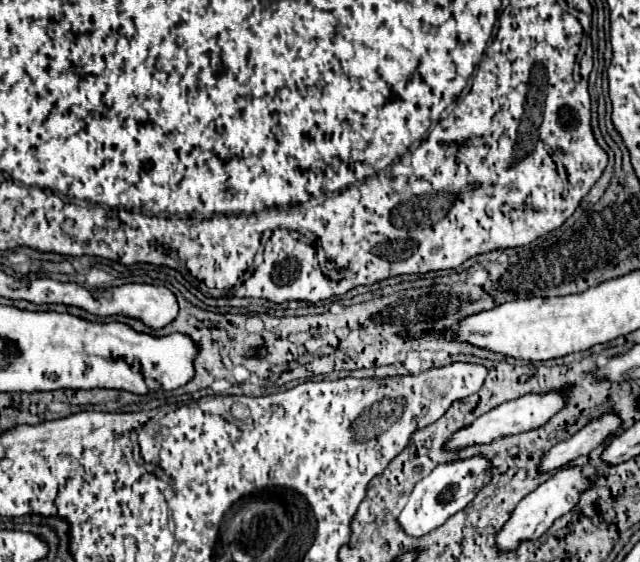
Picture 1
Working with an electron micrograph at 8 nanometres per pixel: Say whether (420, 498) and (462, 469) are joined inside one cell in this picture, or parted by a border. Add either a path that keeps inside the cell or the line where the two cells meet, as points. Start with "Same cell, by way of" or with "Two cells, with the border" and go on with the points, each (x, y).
Same cell, by way of (419, 489)

